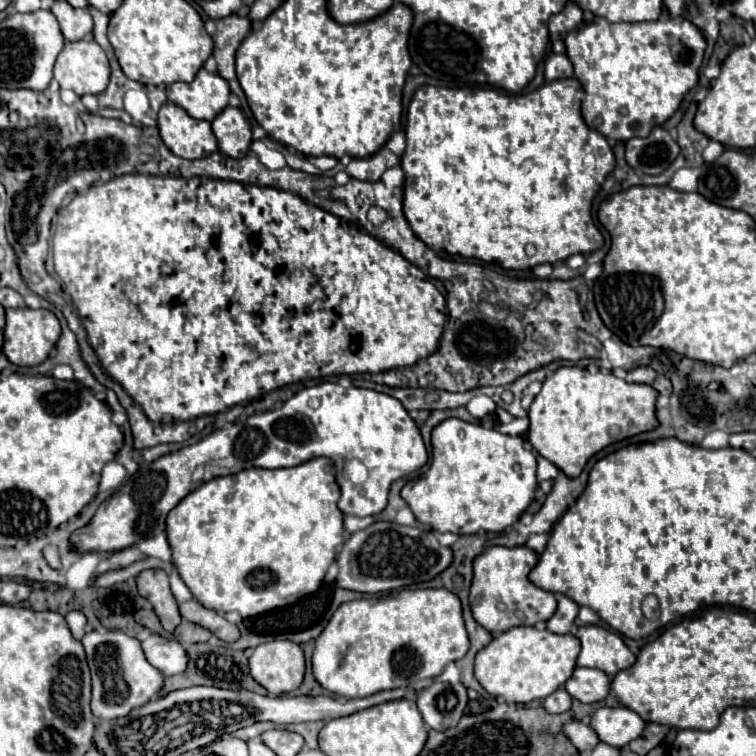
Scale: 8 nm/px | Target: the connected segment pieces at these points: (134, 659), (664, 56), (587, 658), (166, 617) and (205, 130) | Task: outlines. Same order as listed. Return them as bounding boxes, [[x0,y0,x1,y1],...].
[[83,630,163,720],[565,18,705,142],[577,626,637,678],[137,570,181,632],[157,102,217,158]]

